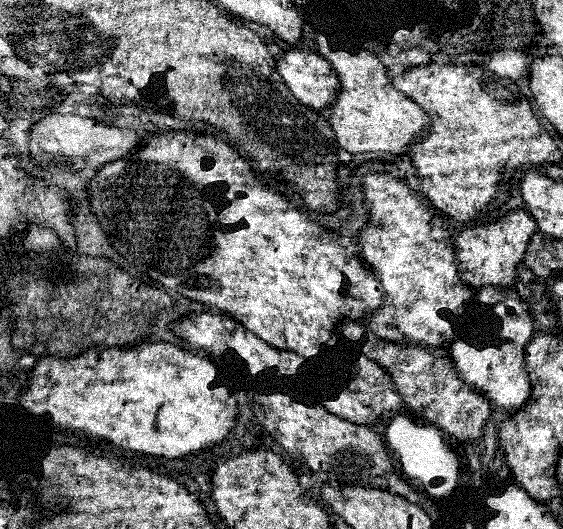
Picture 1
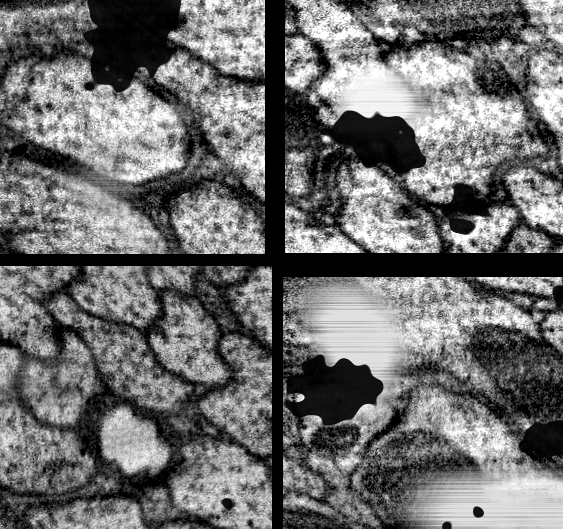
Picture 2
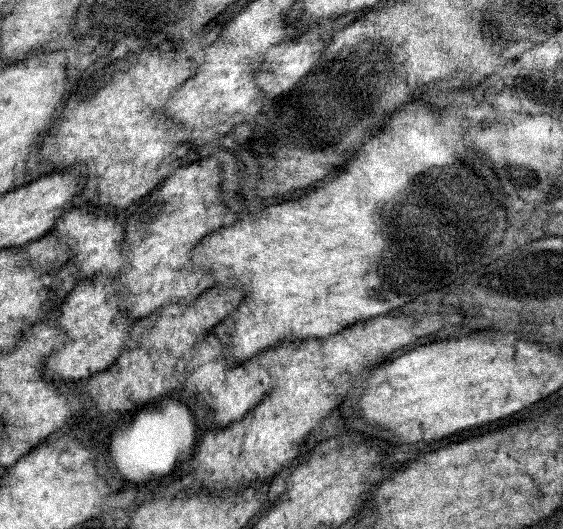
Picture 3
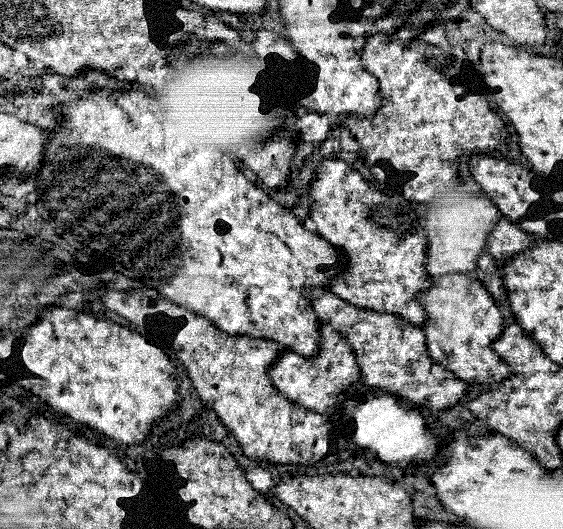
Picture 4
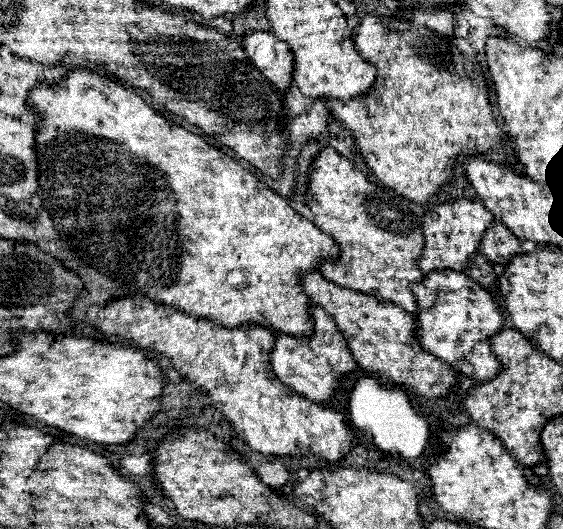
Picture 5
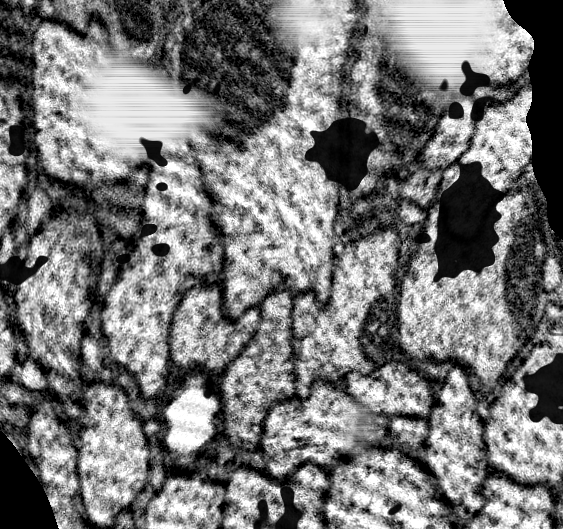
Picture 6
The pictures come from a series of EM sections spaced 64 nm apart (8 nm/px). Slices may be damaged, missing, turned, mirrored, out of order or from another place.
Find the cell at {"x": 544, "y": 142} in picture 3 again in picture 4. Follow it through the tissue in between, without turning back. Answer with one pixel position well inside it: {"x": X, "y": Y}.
{"x": 3, "y": 155}

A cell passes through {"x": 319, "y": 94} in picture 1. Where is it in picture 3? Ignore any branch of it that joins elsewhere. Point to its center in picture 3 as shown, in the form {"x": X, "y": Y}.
{"x": 288, "y": 62}

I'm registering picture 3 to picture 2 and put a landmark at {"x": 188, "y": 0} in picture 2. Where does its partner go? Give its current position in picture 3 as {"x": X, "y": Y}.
{"x": 355, "y": 276}

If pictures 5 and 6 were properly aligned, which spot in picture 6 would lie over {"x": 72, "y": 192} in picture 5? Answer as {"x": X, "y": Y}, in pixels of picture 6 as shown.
{"x": 223, "y": 37}

